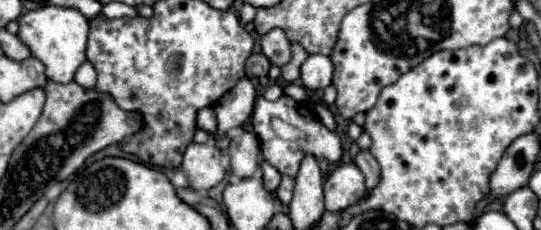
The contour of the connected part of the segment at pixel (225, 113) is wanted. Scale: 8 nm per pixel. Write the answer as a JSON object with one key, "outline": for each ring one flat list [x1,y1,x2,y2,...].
{"outline":[[241,78,221,102,217,102,215,112,217,112,217,134,225,134,235,126,243,126,247,118,253,112,253,102,255,102,255,88,249,78]]}

